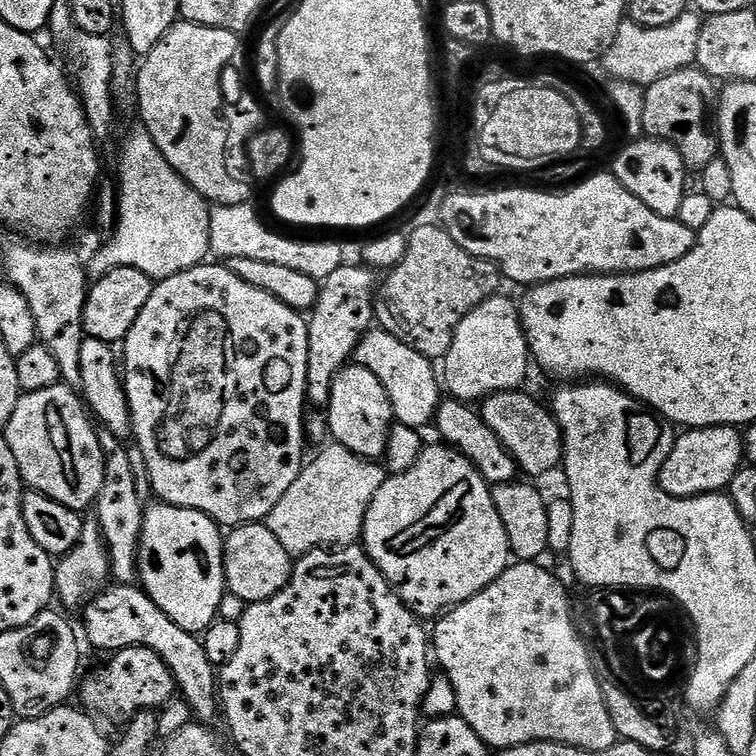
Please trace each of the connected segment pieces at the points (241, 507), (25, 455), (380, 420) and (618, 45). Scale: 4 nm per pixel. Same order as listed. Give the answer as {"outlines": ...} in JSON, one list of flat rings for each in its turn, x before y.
{"outlines":[[[205,262,196,268,186,270,182,274,174,274,170,278,159,281,150,294,150,302,142,306,142,314,138,314,138,322,130,330,128,337,122,342,122,379,124,392,128,395,128,405,132,411,132,436,135,447,140,448,144,456,146,470,149,471,152,491,165,504,173,504,179,508,193,508,205,512,211,520,231,530,242,524,254,524,267,521,268,515,282,502,282,494,294,486,298,474,304,469,304,408,308,398,306,382,306,362,308,361,308,321,296,309,275,297,274,294,262,290,258,286,250,286,250,282,242,282,238,274,234,274,220,262]],[[63,382,50,386,46,390,25,392,8,424,3,425,2,435,18,462,20,479,31,491,41,492,54,502,62,502,70,510,83,513,84,508,91,509,102,490,104,477,104,451,100,445,100,434,81,393,75,387]],[[352,362,336,375,328,395,326,411,328,428,332,431,331,439,335,443,367,460,379,461,383,457,394,417,391,400,382,382,370,370]],[[692,10,684,12,682,18,670,22,670,26,647,28,641,24,625,22,620,25,614,42,605,50,602,65,604,64,610,77,617,80,629,80,643,86,658,82,658,78,674,70,690,68,696,64,701,23,701,17]]]}

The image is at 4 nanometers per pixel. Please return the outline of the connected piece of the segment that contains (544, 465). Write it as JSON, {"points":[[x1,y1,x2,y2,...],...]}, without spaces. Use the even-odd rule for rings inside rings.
{"points":[[524,390,495,392,485,396,478,411,486,426,490,426,494,434,498,434,502,446,506,446,508,453,516,460,517,469,525,477,544,476,551,468,561,467,564,459,564,439,556,417,534,397,527,396]]}

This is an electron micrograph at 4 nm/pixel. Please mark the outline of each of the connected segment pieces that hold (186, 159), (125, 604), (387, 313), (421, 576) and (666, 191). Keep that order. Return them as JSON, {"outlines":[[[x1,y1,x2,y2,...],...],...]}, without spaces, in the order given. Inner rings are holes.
{"outlines":[[[178,22,168,33,162,38,162,42,158,42,158,46,154,46,154,50,150,50,150,54,143,57,142,63,138,68,136,78,136,102,138,105,138,113,142,119,142,126,150,134,150,138,154,138,154,142,158,142,158,150,162,150,162,154,166,158,166,162,170,162,170,166,174,166,174,170,181,176,188,185,197,192,205,200,213,205,226,204,247,204,252,200,252,190,254,190,253,182,245,182,245,180,228,180,228,172,224,172,224,128,220,125,220,116,216,116,216,108,220,108,220,96,223,92,216,92,216,83,225,79,224,67,231,62,236,56,236,51,240,48,241,37,237,33,230,30,222,30,214,26,202,26,201,24,190,24,187,22]],[[116,584,105,587,97,596,93,596,82,609,84,615,84,632,88,635,88,640,96,648,101,648,107,654,115,654,121,648,149,648,154,650,162,658,162,662,172,672,172,677,176,679,179,695,183,703,192,710,192,715,197,721,212,722,215,716,221,715,220,697,218,695,218,668,206,658,203,639,199,635,182,630,154,602,136,586,126,584]],[[439,223,420,224,407,239,405,257,385,275,388,276,385,280,383,277,379,281,375,323,428,360,440,362,450,350,450,342,454,342,454,334,462,318,466,318,466,314,470,314,470,310,477,308,483,300,501,291,502,273,494,262,478,258,458,246,458,242]],[[443,442,435,443,429,443,424,451,421,452,418,460,408,470,397,472,385,478,378,490,378,494,374,494,374,498,366,510,362,533,362,546,367,550,368,556,382,570,382,574,392,583,393,588,400,593,400,597,404,599,405,606,421,618,429,618,428,616,432,616,431,618,439,617,447,612,448,609,455,608,456,605,474,598,479,592,486,590,486,586,494,583,510,566,510,549,506,538,506,526,502,526,502,518,498,518,498,510,494,506,494,498,488,481,481,476,478,469,461,452]],[[655,138,629,139,628,145,612,160,611,175,616,177,634,198,638,198,654,214,662,214,675,218,682,206,684,193,689,191,687,178,690,169,685,164,682,154,671,144,669,140,657,140]]]}

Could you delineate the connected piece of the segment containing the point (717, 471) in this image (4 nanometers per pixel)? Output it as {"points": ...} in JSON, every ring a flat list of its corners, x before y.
{"points":[[723,424,713,428,689,428,676,437,670,454,660,467,659,486,671,496,704,496,707,492,724,492,730,478,745,463,744,437,741,429]]}

